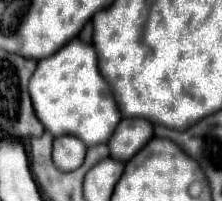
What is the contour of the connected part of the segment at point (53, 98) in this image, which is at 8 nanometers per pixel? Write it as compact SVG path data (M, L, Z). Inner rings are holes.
M80 39L64 45L54 57L38 61L38 67L30 79L30 99L38 121L52 137L74 135L84 141L86 147L106 143L120 121L120 111L112 97L110 87L98 71L96 51L92 45Z

